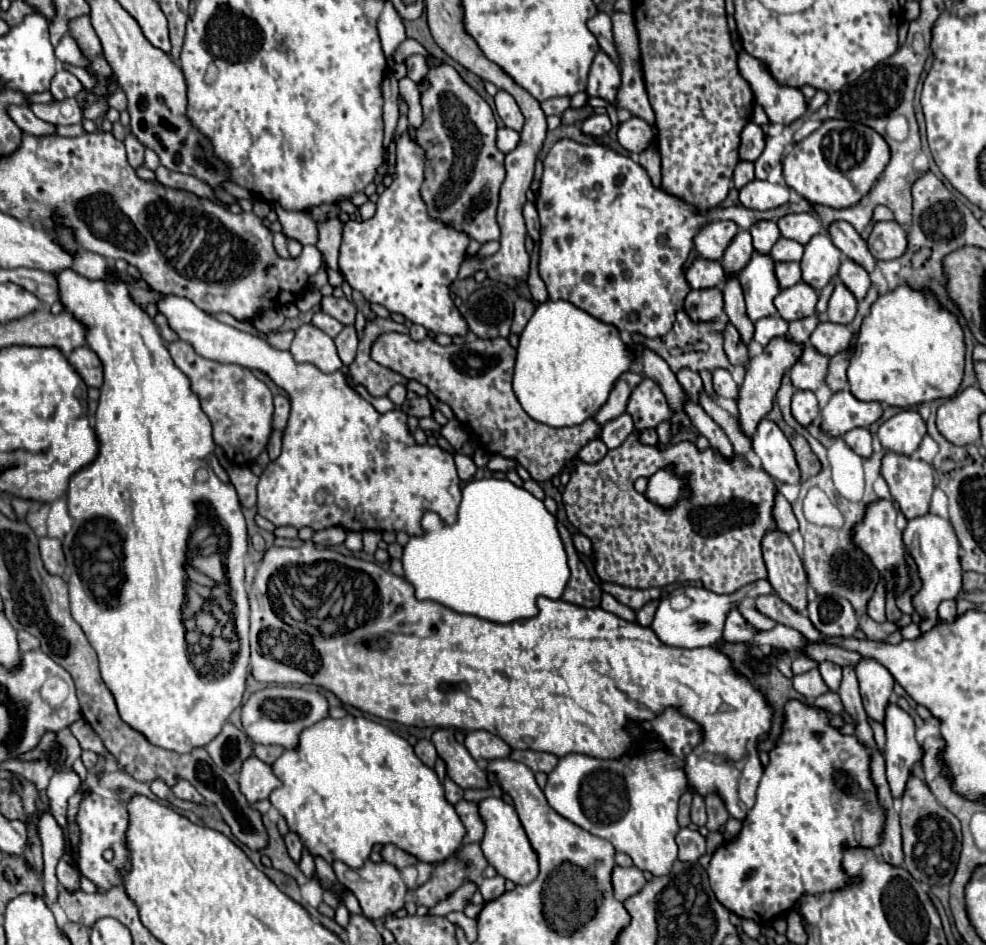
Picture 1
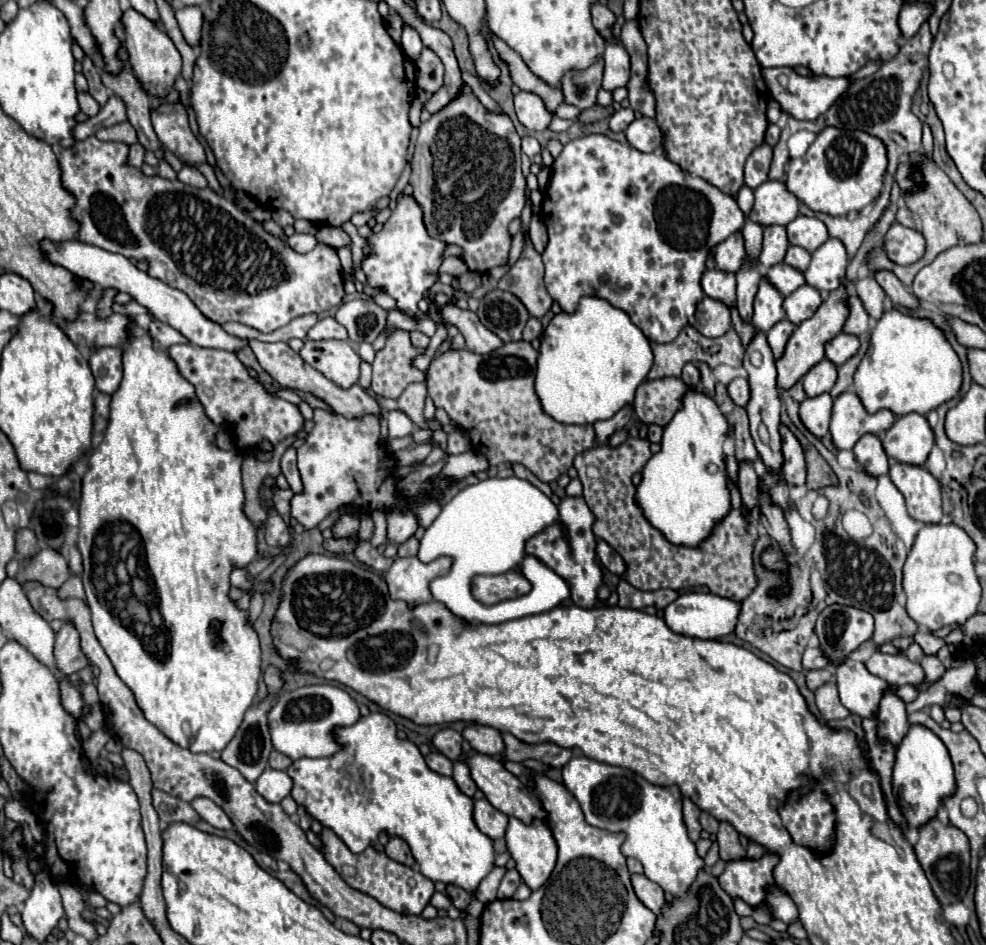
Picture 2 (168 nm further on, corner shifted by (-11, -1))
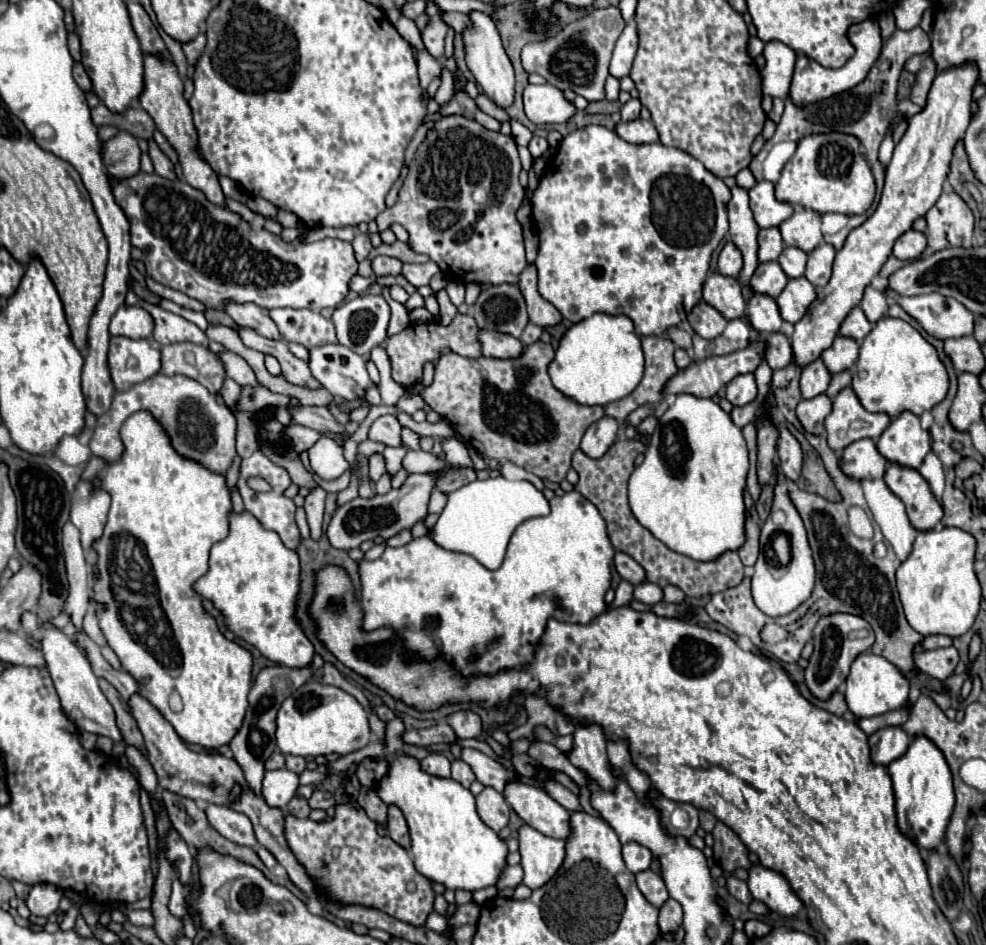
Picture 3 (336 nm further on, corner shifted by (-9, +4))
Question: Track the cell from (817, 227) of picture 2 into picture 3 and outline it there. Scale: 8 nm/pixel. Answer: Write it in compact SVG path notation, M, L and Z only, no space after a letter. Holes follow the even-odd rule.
M798 209L778 229L780 229L780 235L786 245L798 247L804 253L810 253L812 249L816 249L822 243L818 213L814 213L810 209Z

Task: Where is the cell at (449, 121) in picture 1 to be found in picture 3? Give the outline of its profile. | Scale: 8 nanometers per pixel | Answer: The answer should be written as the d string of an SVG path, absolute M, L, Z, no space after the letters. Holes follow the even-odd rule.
M450 115L436 121L432 133L418 147L410 171L404 177L404 185L398 195L398 203L376 217L378 231L386 231L392 223L400 223L410 239L410 247L416 253L428 255L446 279L456 283L518 283L520 273L526 267L522 227L516 219L516 211L524 197L524 187L518 183L518 173L522 169L518 149L512 137L484 129L472 119Z

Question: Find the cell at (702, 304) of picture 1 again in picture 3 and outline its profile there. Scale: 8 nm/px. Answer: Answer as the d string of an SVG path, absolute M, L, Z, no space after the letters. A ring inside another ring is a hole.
M700 301L688 315L688 323L690 327L704 339L714 339L718 337L724 327L726 327L726 319L712 307L708 305L706 301Z

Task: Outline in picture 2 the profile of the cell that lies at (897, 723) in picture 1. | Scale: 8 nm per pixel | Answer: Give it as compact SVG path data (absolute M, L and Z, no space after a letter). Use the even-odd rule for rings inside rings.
M910 724L906 736L902 738L896 750L892 784L894 784L896 802L902 808L902 814L910 828L918 828L926 824L930 818L934 818L942 798L950 796L956 790L954 768L952 768L948 750L944 748L942 740L930 728L922 724Z

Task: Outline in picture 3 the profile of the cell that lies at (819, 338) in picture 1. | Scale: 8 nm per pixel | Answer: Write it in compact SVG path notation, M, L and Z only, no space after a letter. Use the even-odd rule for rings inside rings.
M838 335L834 343L822 353L820 357L830 373L840 373L846 369L852 369L858 359L858 343L850 337Z

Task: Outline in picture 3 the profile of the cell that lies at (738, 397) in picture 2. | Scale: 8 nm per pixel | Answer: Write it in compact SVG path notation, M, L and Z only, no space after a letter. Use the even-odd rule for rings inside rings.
M752 373L736 375L726 385L726 399L732 403L732 407L742 407L756 399L756 379Z

